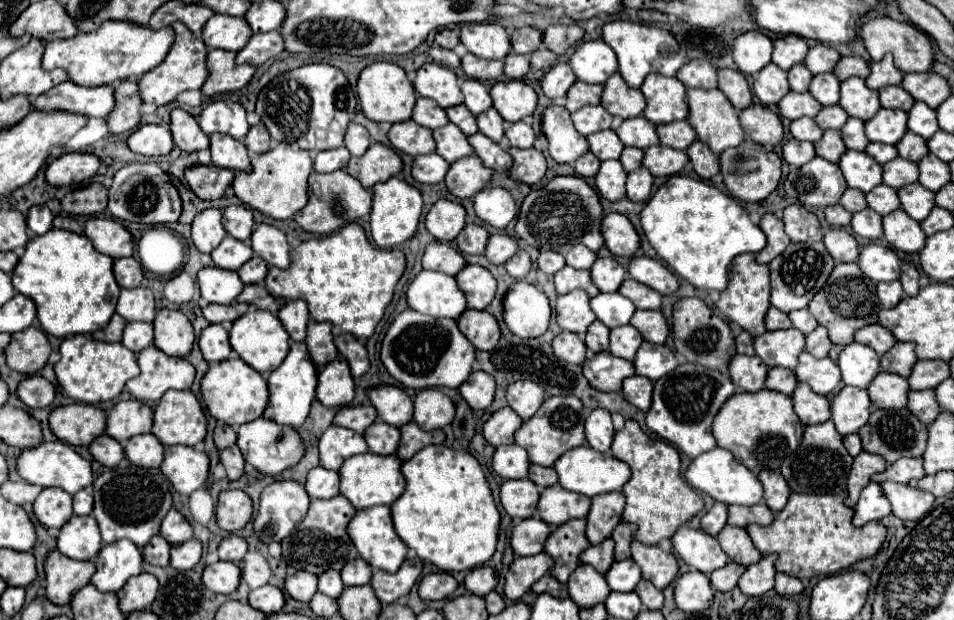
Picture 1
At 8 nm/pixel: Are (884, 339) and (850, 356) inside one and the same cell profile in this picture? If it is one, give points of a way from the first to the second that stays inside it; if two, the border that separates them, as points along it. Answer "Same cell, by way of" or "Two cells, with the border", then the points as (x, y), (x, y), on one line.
Two cells, with the border (855, 341), (859, 342), (860, 344), (865, 344), (870, 348), (873, 348), (881, 357)

